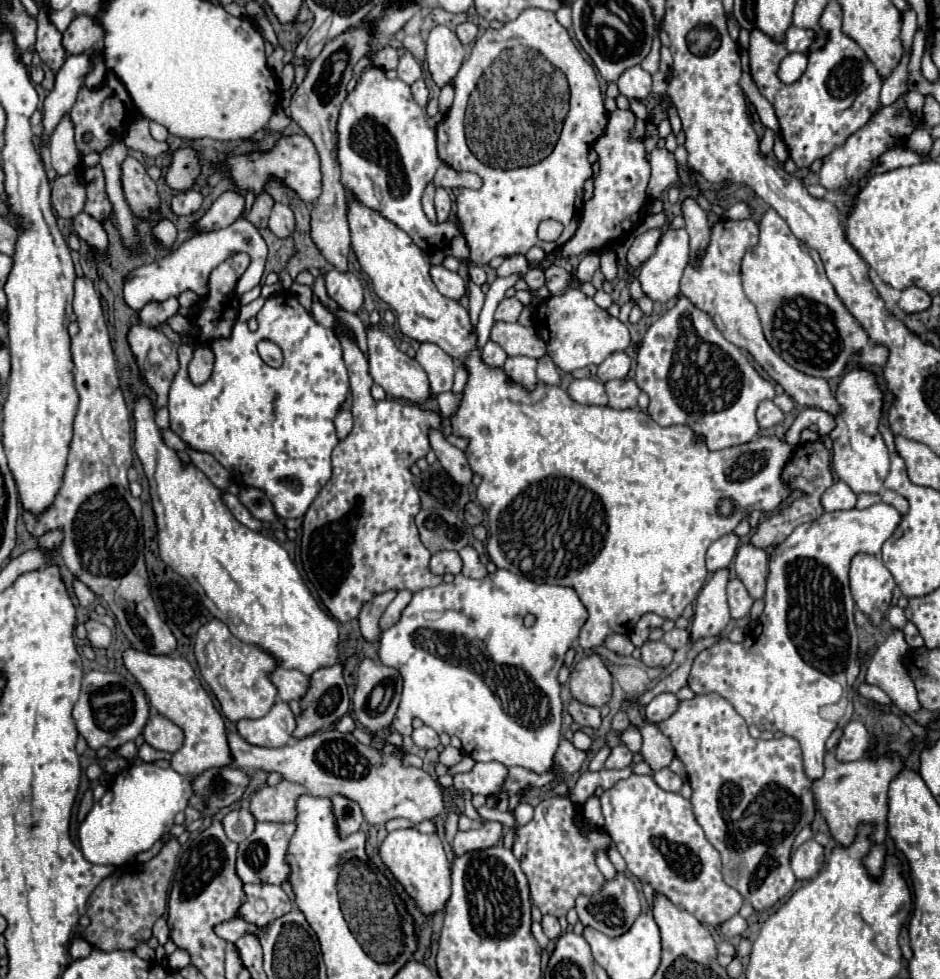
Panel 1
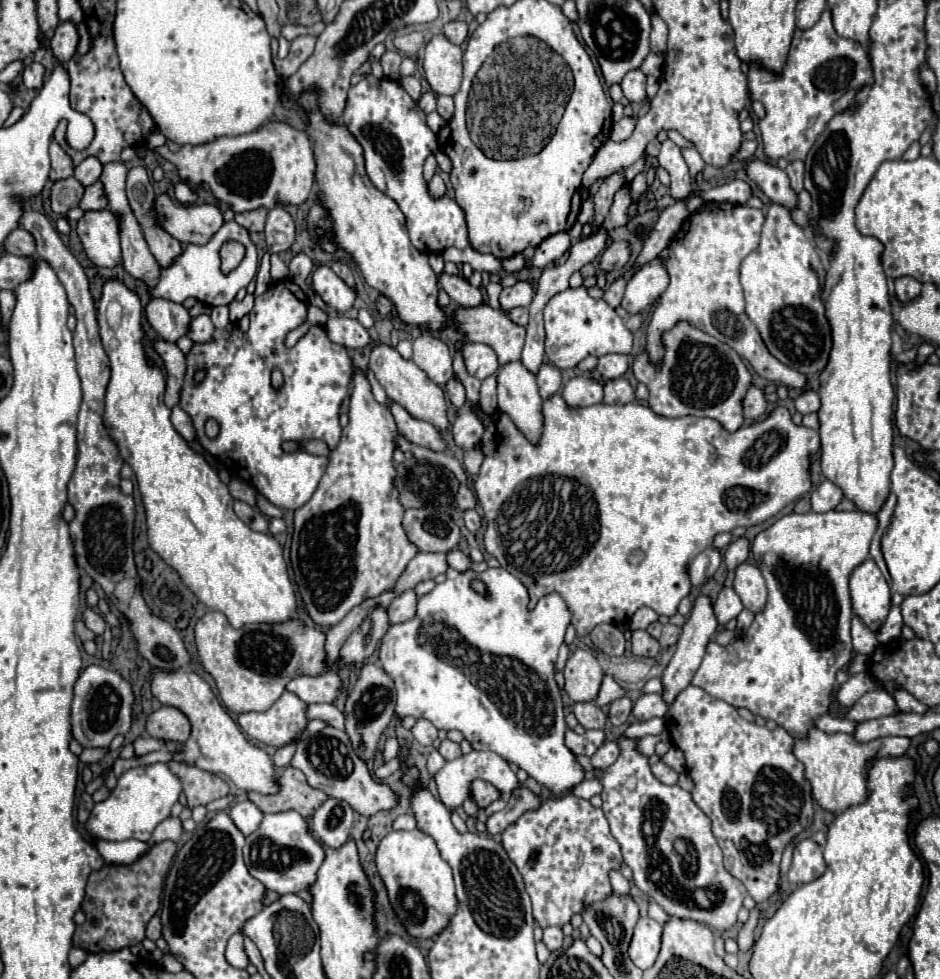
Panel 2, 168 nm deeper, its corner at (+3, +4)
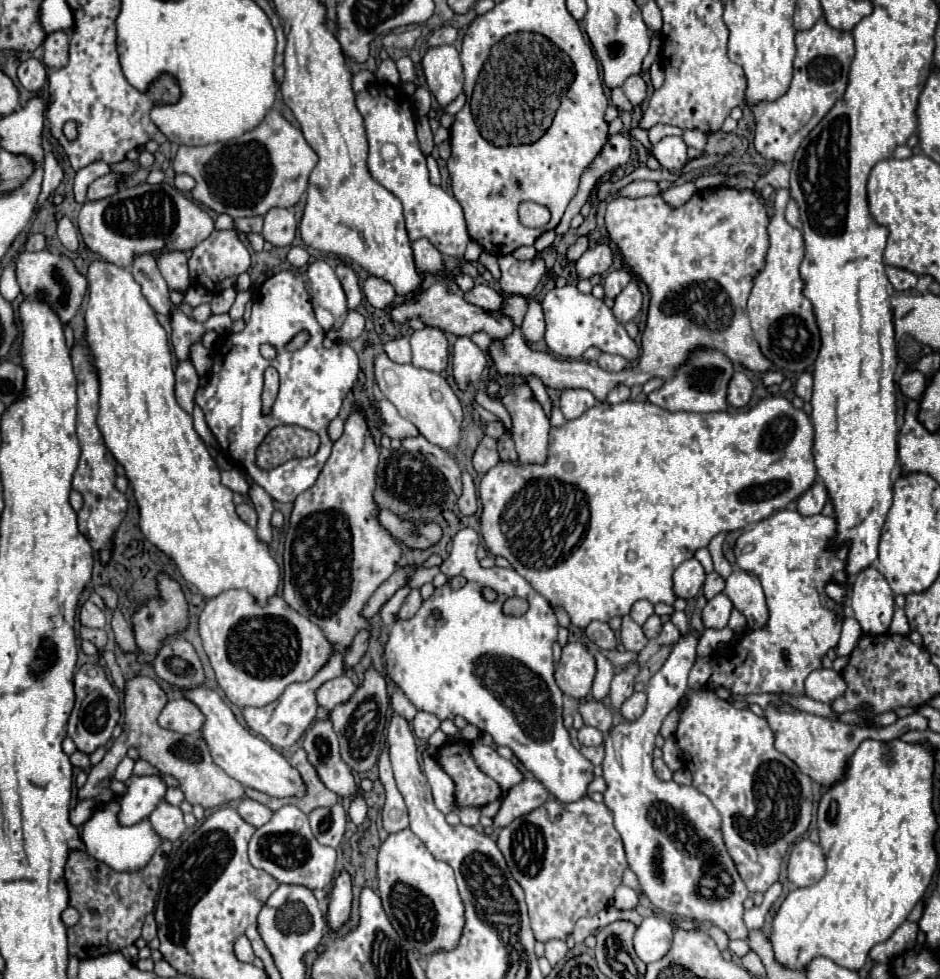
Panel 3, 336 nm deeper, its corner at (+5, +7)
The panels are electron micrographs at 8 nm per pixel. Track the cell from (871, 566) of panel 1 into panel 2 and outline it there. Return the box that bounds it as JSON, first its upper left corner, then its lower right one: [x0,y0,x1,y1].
[849,559,891,631]

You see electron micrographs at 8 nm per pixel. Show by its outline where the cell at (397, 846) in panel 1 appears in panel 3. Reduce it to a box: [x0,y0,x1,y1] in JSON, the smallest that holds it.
[377,828,465,956]

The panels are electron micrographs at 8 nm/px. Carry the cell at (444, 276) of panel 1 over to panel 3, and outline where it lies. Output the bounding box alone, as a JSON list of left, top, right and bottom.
[465,284,505,312]

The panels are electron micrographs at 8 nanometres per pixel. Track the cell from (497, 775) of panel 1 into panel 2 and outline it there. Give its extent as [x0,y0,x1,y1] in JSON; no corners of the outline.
[435,751,519,809]

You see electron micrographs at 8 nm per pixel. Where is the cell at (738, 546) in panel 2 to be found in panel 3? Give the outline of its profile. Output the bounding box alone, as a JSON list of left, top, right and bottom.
[704,571,725,600]

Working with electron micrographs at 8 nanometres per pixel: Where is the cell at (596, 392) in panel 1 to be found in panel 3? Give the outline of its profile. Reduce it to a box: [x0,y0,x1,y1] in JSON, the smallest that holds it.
[559,388,597,420]

